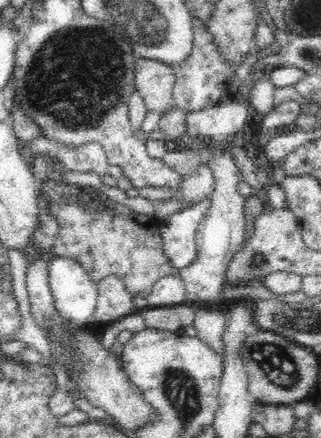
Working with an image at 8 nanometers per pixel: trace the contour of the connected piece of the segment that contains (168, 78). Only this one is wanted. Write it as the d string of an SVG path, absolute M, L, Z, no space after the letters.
M137 58L134 61L134 85L144 98L147 111L161 116L176 106L172 99L172 87L176 81L174 67L158 60Z

